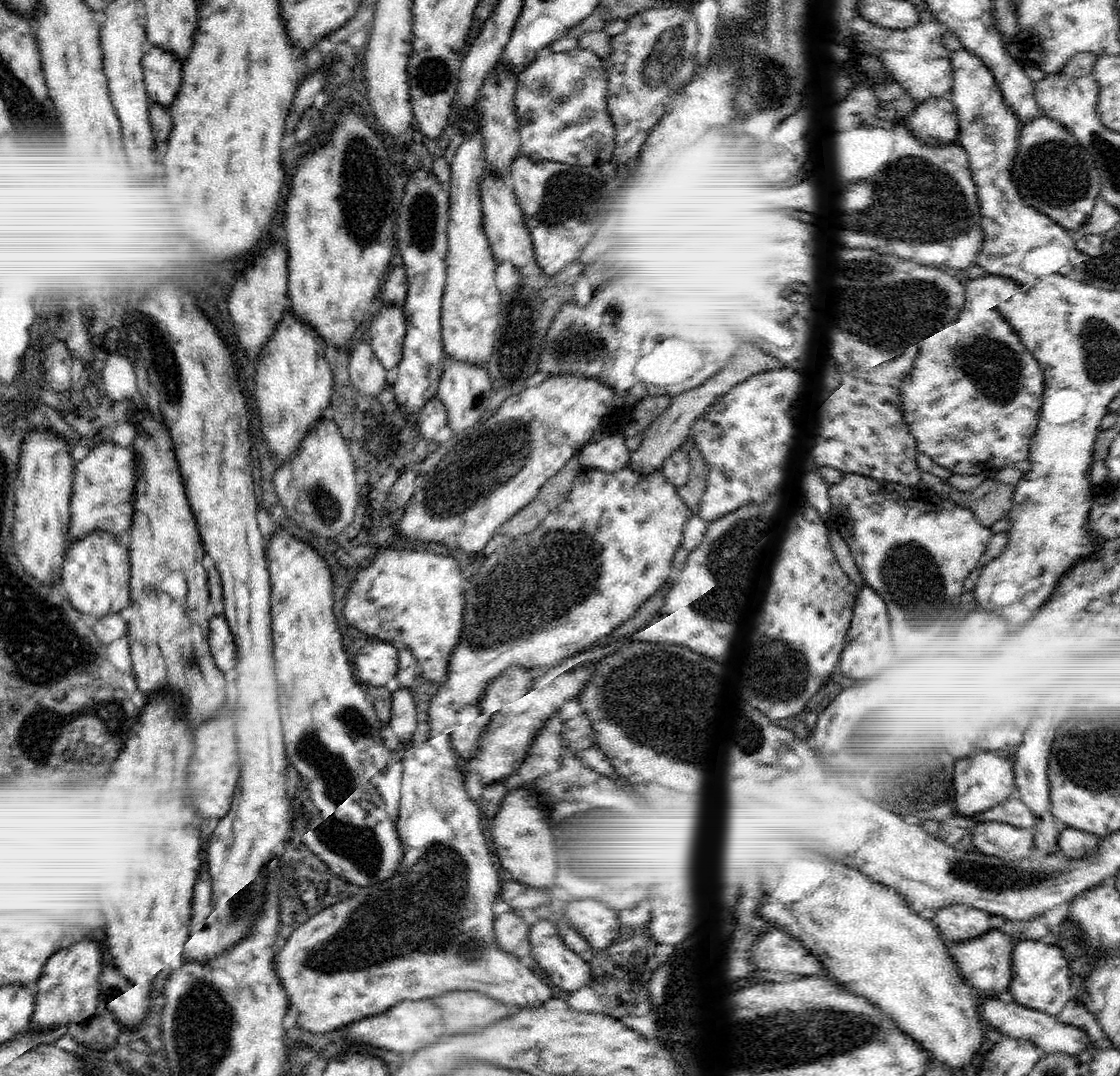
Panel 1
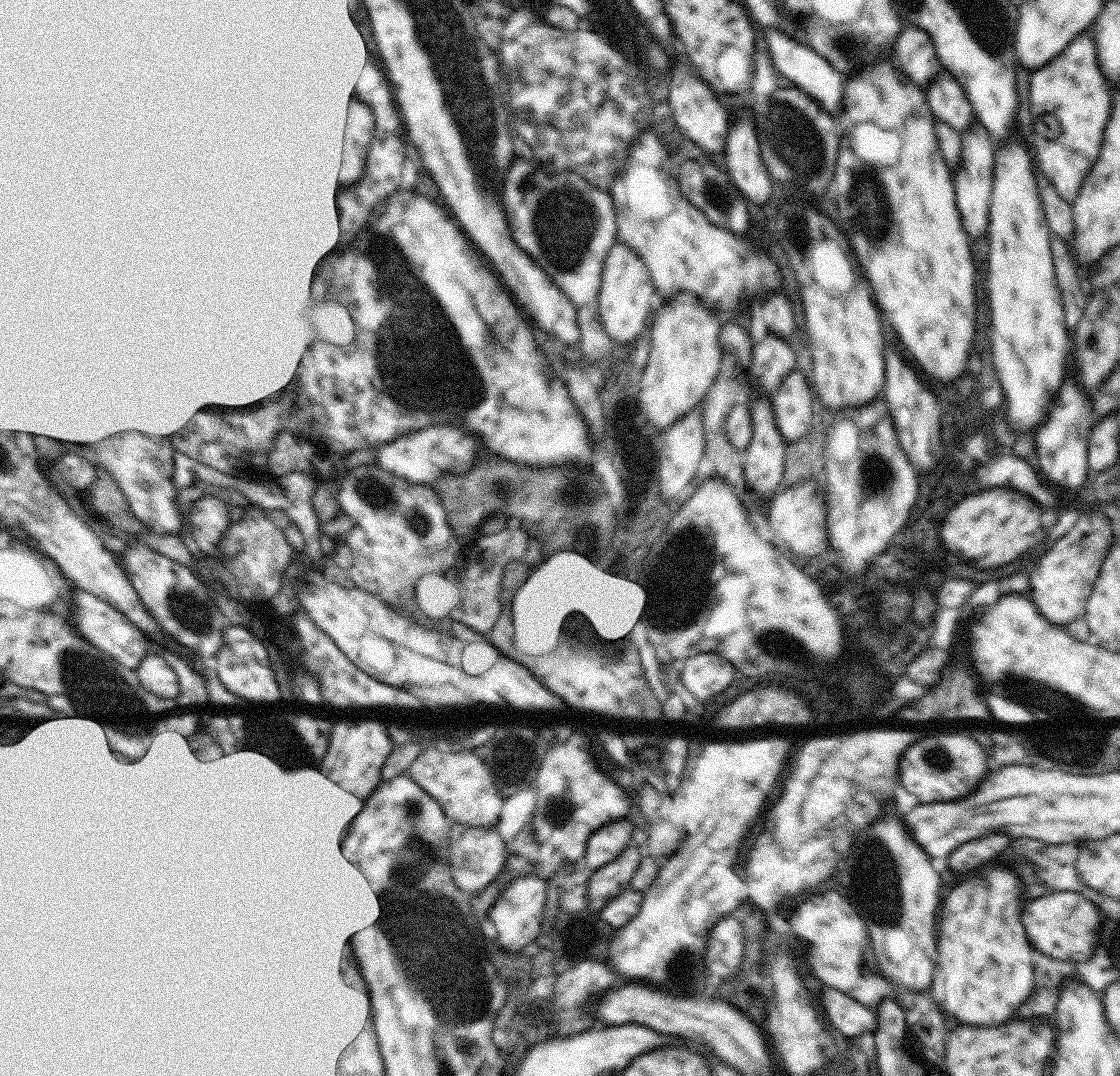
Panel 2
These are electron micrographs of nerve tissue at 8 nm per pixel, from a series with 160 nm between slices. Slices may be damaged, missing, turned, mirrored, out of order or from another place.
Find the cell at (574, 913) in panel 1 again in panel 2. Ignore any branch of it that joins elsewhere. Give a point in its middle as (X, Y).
(518, 913)

